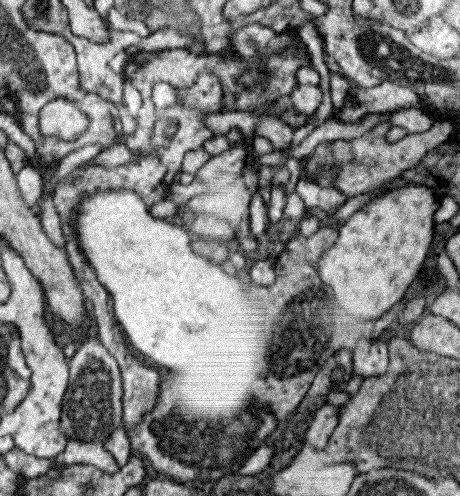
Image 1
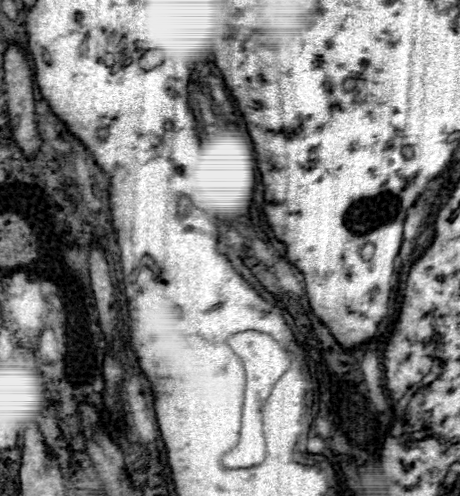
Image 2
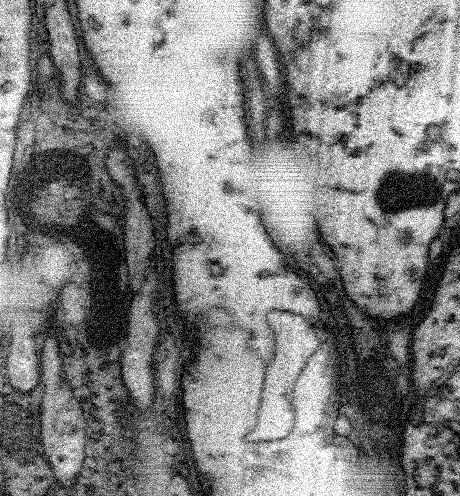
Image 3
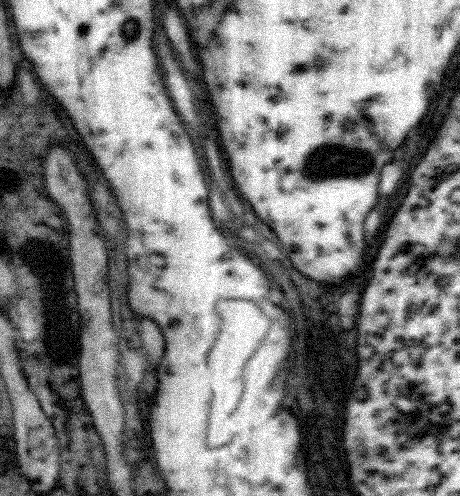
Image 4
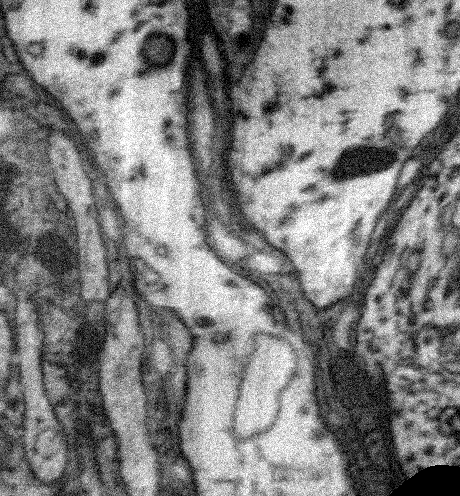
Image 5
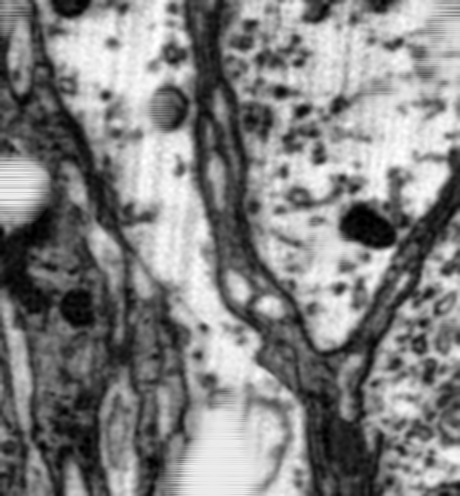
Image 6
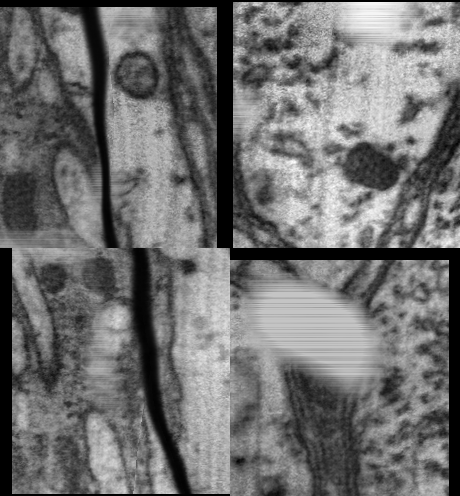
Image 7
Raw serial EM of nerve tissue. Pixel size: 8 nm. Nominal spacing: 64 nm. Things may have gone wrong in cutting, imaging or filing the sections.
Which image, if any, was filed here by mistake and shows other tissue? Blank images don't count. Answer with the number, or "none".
1

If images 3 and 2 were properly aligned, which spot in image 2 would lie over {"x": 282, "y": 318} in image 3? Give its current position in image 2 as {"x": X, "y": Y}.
{"x": 251, "y": 342}

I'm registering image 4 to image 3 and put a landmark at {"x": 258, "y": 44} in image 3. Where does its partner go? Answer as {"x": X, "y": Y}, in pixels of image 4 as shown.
{"x": 166, "y": 20}

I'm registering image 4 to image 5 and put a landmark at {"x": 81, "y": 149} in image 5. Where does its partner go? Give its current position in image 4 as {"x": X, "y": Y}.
{"x": 79, "y": 151}

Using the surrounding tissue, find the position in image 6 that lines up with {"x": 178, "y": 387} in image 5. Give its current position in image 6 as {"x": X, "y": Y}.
{"x": 171, "y": 452}

